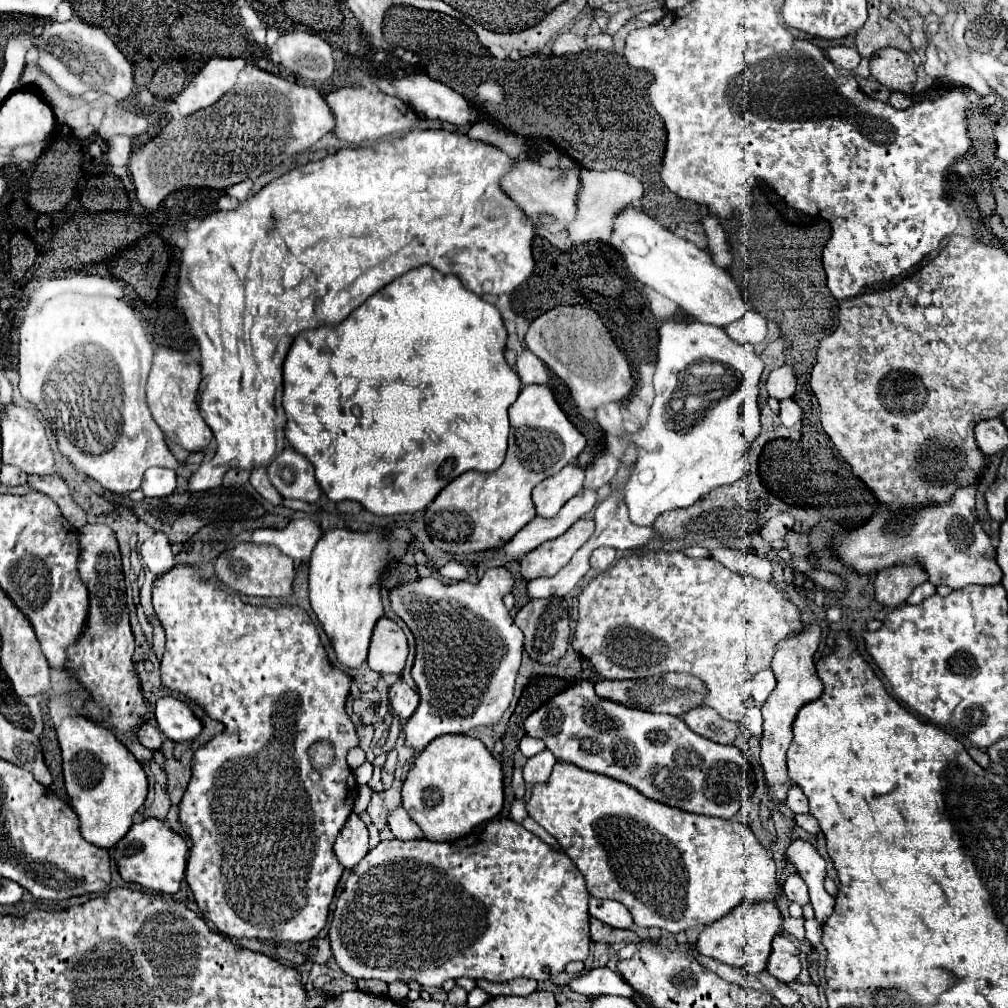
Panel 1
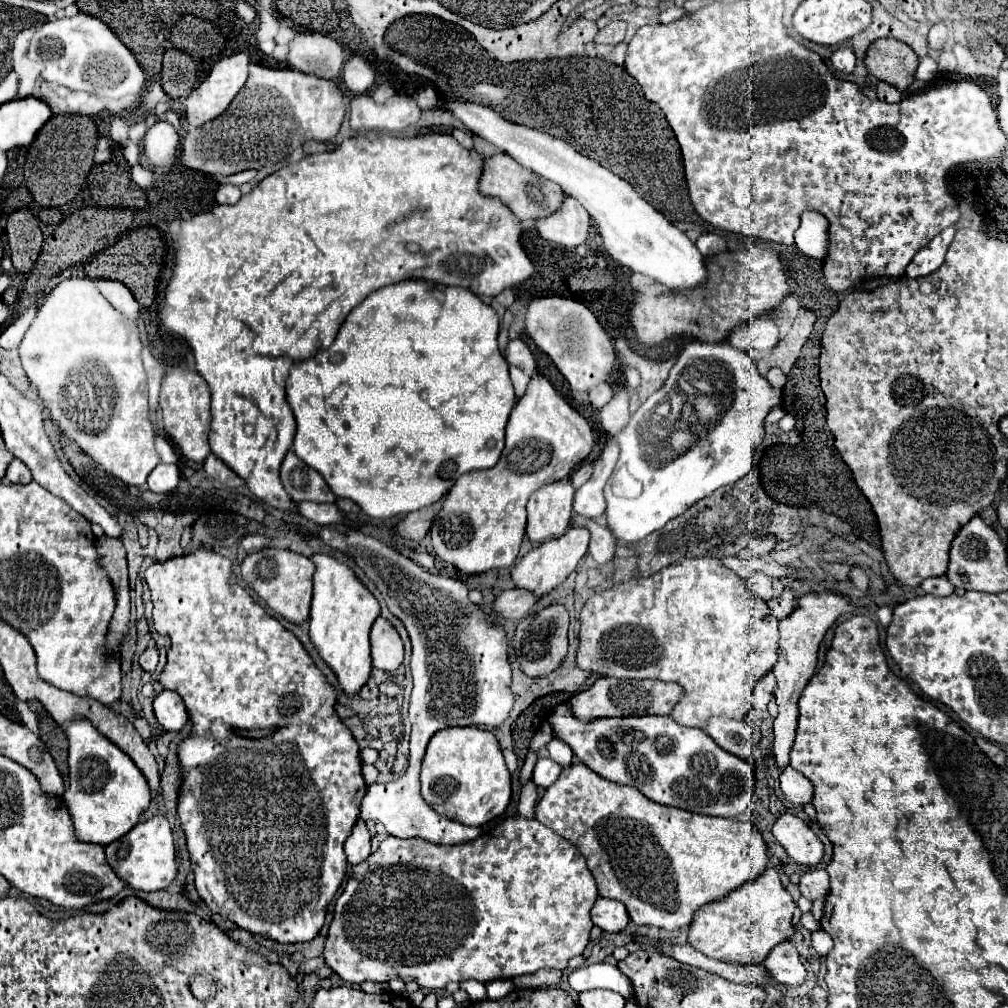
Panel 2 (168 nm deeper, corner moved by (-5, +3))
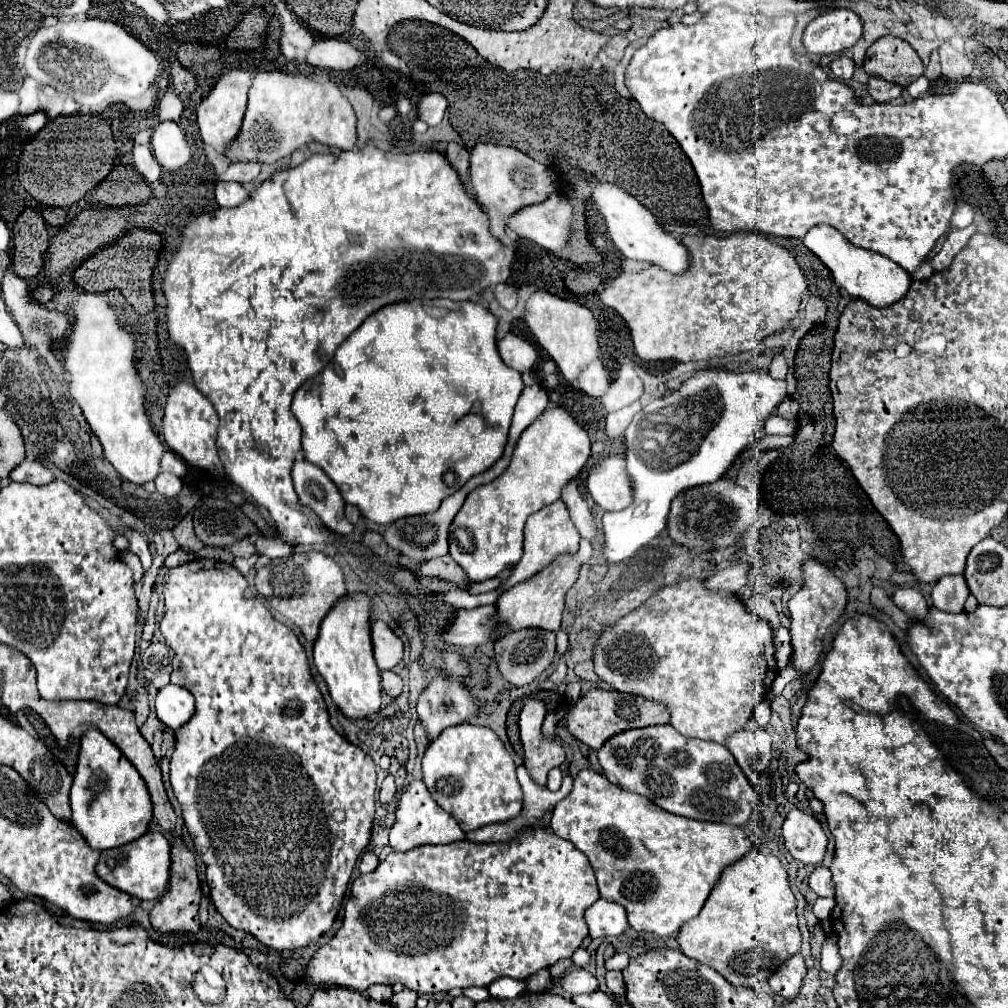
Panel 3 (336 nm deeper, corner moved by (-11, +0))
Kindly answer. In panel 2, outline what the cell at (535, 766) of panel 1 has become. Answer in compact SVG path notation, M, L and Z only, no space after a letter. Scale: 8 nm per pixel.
M539 758L533 770L533 782L541 788L549 788L561 774L561 766L551 758Z

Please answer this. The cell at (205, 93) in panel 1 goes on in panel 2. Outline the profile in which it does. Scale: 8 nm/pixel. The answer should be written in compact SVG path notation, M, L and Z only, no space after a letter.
M235 54L215 62L209 76L185 98L185 116L191 126L201 126L227 110L247 80L247 64L247 54Z

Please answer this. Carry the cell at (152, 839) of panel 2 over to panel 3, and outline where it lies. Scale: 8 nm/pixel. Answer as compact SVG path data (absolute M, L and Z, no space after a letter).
M147 831L143 837L115 849L101 851L101 857L95 865L97 877L101 877L107 885L125 891L137 899L159 899L169 881L169 859L171 859L171 843L165 835Z

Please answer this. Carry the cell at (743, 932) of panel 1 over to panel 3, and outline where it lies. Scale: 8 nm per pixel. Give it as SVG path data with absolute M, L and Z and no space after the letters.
M755 845L745 857L735 861L733 865L727 865L723 869L723 877L719 877L717 885L711 889L701 913L693 917L693 921L683 923L683 927L679 929L677 941L681 953L709 965L731 985L753 987L769 979L787 957L799 953L801 949L801 933L795 915L795 895L791 893L787 871L781 861L763 845Z

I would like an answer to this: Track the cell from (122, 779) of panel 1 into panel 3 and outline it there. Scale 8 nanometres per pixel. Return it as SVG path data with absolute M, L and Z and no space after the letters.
M87 729L81 737L77 773L71 787L71 811L73 825L97 851L121 847L135 841L139 835L145 835L153 817L153 805L151 797L147 797L145 781L115 743L103 737L99 729Z

